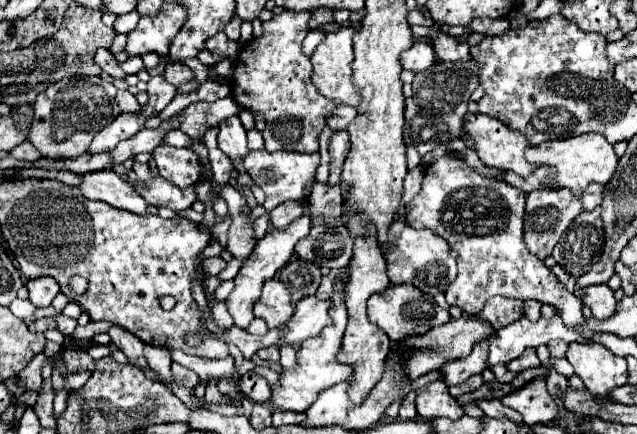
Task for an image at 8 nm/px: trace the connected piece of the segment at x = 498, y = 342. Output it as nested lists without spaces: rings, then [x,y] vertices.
[[[556,316],[552,320],[540,318],[536,322],[528,318],[520,318],[518,324],[508,324],[496,330],[490,342],[488,364],[508,364],[510,360],[518,358],[520,352],[526,348],[536,348],[540,344],[548,344],[550,340],[564,340],[564,342],[584,342],[584,338],[574,328],[564,328]]]

